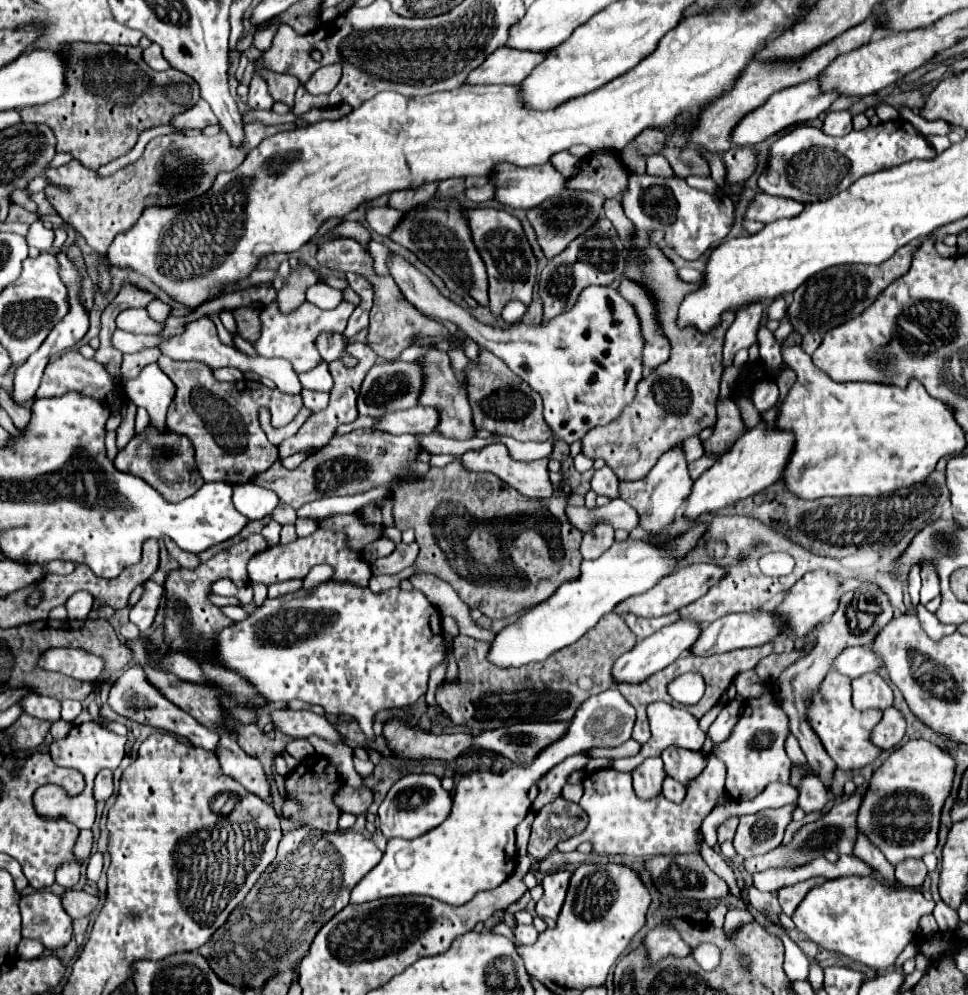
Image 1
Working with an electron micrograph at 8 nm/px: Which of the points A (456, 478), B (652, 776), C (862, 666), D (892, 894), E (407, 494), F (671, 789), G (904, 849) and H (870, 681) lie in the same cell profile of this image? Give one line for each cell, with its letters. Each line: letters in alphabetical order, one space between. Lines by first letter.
A E
B
C
D
F
G
H

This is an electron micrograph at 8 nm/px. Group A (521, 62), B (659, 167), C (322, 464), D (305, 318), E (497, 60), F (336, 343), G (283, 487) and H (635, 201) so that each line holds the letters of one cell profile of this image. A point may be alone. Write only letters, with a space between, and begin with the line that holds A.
A E
B
C G
D
F
H

